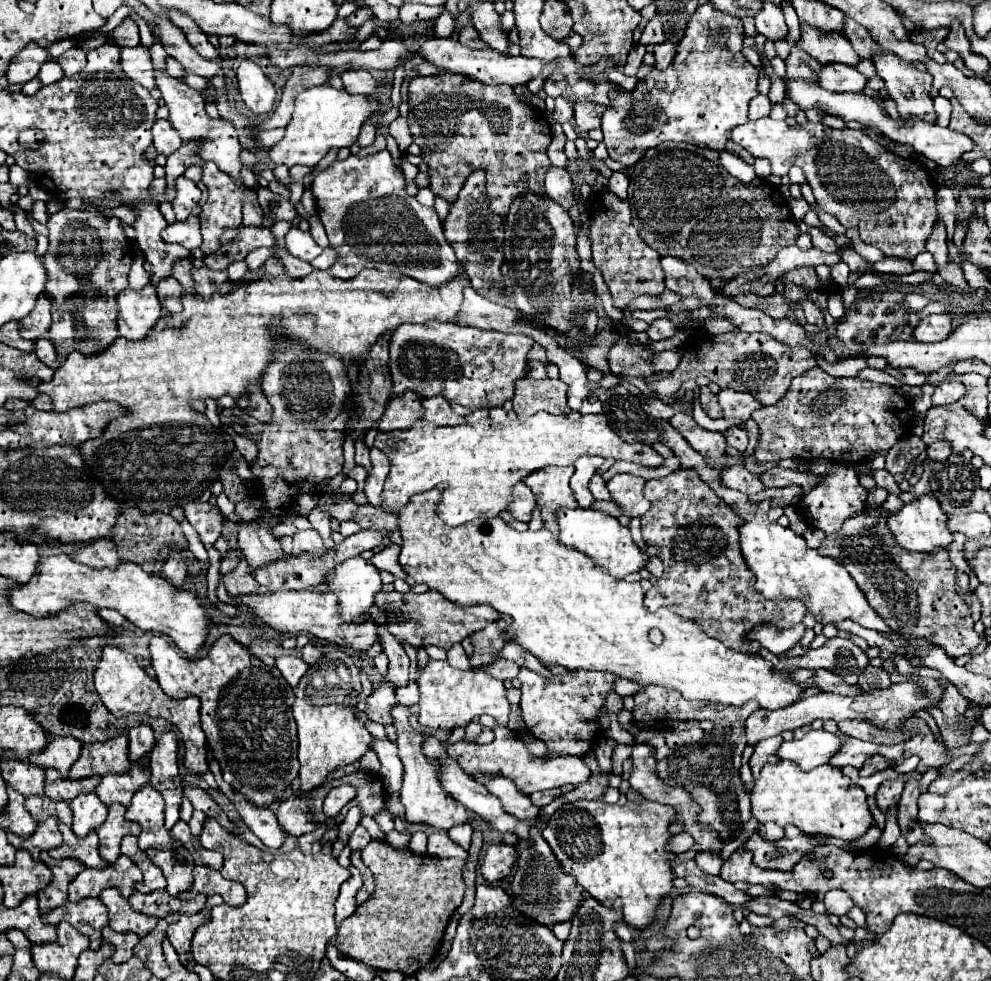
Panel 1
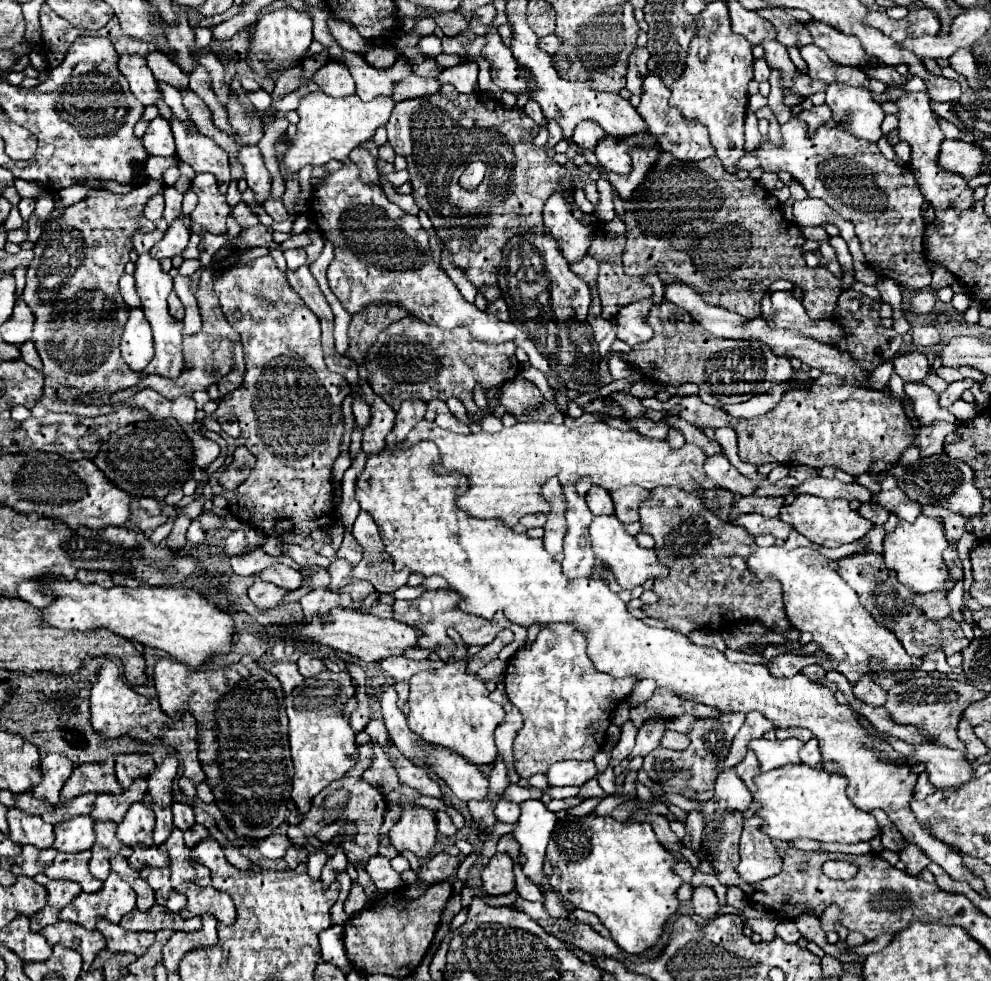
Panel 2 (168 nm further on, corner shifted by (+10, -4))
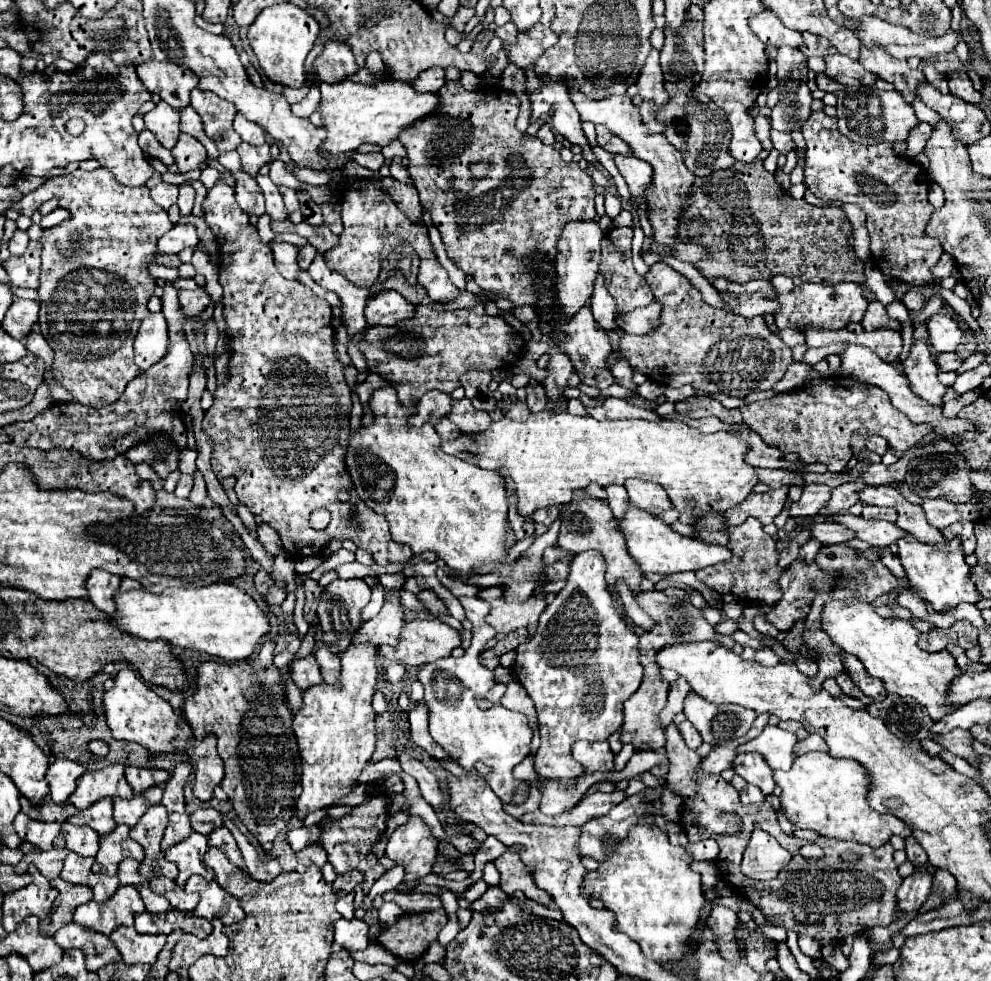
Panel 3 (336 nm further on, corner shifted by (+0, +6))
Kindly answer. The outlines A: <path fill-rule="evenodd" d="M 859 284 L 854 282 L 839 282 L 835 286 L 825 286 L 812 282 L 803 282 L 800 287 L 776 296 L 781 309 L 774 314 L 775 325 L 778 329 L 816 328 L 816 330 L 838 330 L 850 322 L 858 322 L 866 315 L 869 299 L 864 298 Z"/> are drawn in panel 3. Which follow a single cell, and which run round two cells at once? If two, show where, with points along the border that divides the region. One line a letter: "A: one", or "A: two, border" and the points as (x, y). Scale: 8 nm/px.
A: one

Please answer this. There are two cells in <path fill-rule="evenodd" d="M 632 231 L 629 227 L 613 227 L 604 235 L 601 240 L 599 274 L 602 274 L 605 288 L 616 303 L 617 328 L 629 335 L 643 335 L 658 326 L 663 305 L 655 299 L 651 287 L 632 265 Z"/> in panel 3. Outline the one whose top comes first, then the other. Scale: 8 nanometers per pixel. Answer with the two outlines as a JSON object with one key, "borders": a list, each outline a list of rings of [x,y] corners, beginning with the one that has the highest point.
{"borders":[[[[613,227],[601,240],[601,256],[599,274],[602,274],[605,288],[610,293],[616,303],[616,315],[623,316],[635,308],[648,306],[655,300],[651,287],[647,284],[644,277],[637,274],[632,260],[632,228]]],[[[657,299],[652,300],[648,306],[635,308],[623,316],[617,315],[617,328],[629,335],[648,334],[654,330],[661,318],[662,304]]]]}

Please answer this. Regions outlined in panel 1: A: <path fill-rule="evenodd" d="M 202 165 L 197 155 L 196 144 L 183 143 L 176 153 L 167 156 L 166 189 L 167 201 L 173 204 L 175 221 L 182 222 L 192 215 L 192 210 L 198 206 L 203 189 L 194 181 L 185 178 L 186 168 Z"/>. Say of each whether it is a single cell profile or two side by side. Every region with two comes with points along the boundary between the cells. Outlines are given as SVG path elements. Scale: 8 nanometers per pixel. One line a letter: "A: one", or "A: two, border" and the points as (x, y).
A: two, border (184, 175), (180, 175), (175, 180), (176, 191), (172, 201)

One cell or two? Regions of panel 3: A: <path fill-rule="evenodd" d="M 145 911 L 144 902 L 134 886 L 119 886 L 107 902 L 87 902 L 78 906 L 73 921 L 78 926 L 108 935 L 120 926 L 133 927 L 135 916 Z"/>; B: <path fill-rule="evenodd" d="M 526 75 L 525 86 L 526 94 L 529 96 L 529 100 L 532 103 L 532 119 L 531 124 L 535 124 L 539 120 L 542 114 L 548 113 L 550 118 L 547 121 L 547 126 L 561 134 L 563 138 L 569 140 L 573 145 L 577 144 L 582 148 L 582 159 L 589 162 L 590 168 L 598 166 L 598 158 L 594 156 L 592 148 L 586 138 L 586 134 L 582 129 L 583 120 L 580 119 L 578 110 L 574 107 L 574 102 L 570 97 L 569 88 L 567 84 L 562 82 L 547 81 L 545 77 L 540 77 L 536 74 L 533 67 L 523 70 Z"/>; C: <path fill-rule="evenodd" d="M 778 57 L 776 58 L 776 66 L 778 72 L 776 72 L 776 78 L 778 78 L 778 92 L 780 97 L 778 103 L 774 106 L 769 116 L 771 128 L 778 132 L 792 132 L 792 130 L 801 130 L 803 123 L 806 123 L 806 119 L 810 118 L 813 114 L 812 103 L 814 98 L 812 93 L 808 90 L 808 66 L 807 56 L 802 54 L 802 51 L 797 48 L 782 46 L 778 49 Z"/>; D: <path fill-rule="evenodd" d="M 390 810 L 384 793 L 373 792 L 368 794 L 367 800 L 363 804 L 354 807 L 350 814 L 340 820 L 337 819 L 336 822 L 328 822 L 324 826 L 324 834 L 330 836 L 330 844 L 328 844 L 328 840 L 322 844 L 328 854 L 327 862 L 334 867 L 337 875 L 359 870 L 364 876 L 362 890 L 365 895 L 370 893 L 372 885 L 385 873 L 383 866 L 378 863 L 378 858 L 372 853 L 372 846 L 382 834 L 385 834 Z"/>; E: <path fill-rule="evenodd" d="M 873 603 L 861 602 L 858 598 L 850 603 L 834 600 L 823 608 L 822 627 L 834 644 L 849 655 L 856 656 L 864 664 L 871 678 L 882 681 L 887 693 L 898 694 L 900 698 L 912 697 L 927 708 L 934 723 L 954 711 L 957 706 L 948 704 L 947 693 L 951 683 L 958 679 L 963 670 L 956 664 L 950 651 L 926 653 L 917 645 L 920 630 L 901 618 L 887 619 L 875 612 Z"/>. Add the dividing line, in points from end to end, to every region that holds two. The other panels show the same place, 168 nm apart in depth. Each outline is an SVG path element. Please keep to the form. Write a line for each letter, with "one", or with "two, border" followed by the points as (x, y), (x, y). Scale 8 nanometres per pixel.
A: one
B: one
C: one
D: one
E: one

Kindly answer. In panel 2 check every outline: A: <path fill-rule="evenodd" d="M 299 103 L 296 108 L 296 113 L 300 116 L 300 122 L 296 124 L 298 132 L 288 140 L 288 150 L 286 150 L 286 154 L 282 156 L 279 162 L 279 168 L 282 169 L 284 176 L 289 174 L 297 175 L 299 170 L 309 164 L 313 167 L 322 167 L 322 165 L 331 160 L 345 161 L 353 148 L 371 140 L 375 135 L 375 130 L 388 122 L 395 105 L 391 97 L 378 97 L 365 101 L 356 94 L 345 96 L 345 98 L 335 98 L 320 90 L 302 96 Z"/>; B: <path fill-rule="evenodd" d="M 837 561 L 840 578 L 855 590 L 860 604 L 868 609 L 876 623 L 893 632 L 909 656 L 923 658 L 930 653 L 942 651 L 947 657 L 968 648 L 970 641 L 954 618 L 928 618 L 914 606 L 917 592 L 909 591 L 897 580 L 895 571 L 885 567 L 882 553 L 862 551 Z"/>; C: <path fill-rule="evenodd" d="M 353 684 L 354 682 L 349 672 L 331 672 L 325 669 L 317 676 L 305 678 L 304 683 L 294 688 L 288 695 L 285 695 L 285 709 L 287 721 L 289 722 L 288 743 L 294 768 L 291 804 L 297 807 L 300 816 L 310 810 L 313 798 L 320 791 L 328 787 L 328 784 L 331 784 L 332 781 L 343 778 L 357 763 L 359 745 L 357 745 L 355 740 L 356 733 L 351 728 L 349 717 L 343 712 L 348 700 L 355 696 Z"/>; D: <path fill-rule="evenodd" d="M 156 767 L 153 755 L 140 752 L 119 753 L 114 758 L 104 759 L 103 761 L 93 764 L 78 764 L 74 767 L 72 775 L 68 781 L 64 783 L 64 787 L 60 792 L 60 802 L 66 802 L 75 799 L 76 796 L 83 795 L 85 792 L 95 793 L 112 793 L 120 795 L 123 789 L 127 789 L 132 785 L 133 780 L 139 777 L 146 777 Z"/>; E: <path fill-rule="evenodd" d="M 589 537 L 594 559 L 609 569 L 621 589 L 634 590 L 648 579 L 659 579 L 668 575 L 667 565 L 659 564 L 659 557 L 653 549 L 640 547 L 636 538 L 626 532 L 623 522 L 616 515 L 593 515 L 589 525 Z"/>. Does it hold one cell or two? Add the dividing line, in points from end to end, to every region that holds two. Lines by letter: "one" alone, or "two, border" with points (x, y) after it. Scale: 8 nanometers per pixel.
A: one
B: one
C: one
D: two, border (114, 758), (114, 775), (122, 789)
E: one

